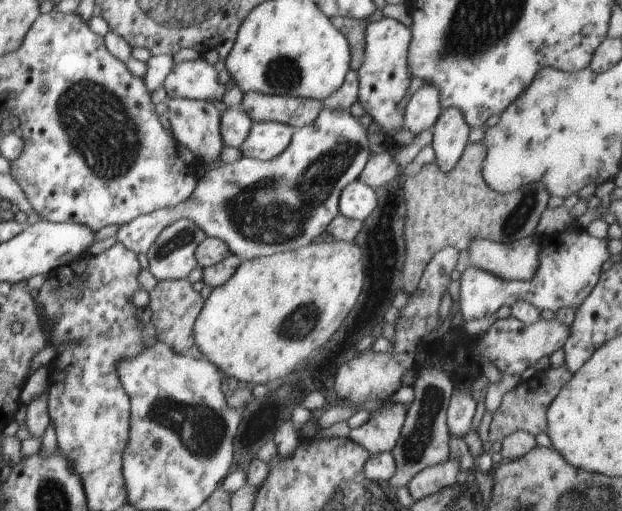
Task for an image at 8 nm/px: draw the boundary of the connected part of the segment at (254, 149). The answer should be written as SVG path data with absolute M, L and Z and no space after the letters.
M275 121L254 122L247 140L240 146L243 157L270 161L289 146L294 128Z

